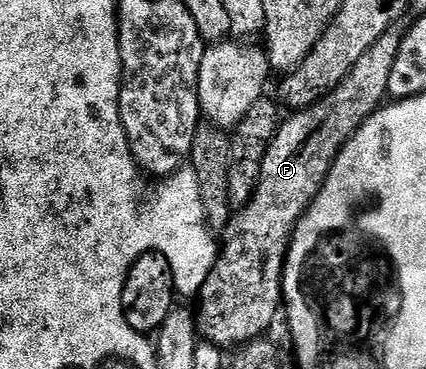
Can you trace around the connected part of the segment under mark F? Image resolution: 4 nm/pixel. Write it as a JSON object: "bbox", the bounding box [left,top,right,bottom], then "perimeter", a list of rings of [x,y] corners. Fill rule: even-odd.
{"bbox":[196,27,404,351],"perimeter":[[[395,27],[388,30],[384,35],[380,35],[380,39],[376,39],[376,43],[372,43],[372,47],[368,47],[368,51],[364,51],[364,55],[360,55],[360,63],[356,63],[356,67],[352,67],[352,71],[344,78],[332,92],[327,93],[325,97],[320,98],[315,105],[310,105],[306,109],[300,109],[289,114],[290,118],[283,120],[278,127],[278,134],[272,139],[272,143],[268,147],[268,151],[264,155],[264,163],[260,167],[260,179],[255,187],[252,196],[245,202],[242,209],[233,214],[230,222],[226,225],[224,232],[220,237],[220,256],[214,260],[212,271],[208,275],[208,279],[204,279],[204,287],[199,291],[196,304],[198,304],[198,313],[196,309],[196,328],[200,334],[202,341],[210,341],[214,345],[218,345],[224,351],[233,350],[235,347],[249,345],[252,341],[257,341],[270,329],[270,324],[278,317],[278,308],[282,305],[282,272],[286,269],[286,253],[291,252],[290,240],[294,234],[294,228],[298,226],[301,217],[310,210],[318,193],[322,192],[322,184],[328,179],[332,163],[338,158],[338,152],[346,146],[348,139],[362,124],[368,120],[378,109],[382,108],[388,97],[388,78],[392,75],[392,66],[396,63],[396,55],[400,51],[400,43],[402,42],[404,33],[401,28]]]}

